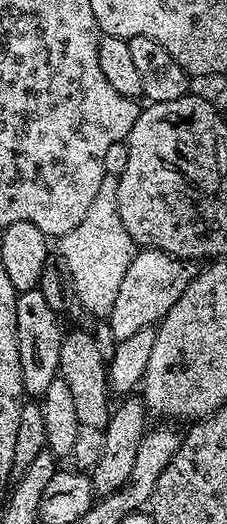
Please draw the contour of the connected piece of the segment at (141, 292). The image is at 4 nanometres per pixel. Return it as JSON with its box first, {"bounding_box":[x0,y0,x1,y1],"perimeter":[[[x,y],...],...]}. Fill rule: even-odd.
{"bounding_box":[107,249,197,340],"perimeter":[[[137,249],[130,260],[130,268],[126,268],[126,276],[122,276],[114,308],[107,319],[114,336],[118,340],[134,336],[134,332],[146,326],[155,327],[163,322],[166,312],[170,312],[174,304],[178,304],[178,296],[186,292],[197,273],[195,261],[175,258],[161,250]]]}

